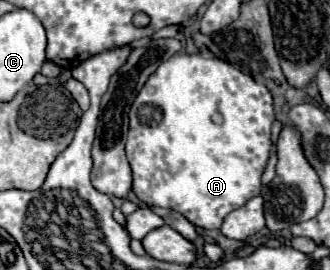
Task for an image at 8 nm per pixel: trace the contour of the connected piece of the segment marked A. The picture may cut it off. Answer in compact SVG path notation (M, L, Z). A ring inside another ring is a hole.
M200 53L173 55L171 59L167 59L165 63L159 65L159 69L149 77L145 87L139 91L137 99L131 105L129 119L131 119L131 125L129 125L129 137L127 137L127 157L129 157L129 163L131 163L131 171L133 171L133 193L139 197L141 203L173 209L173 211L185 215L185 219L189 219L195 227L219 229L223 219L231 211L243 207L251 197L257 197L261 193L261 175L263 175L267 161L271 157L271 125L275 121L273 97L271 97L271 93L267 91L265 85L253 81L253 77L241 73L233 65L213 56L205 57Z

